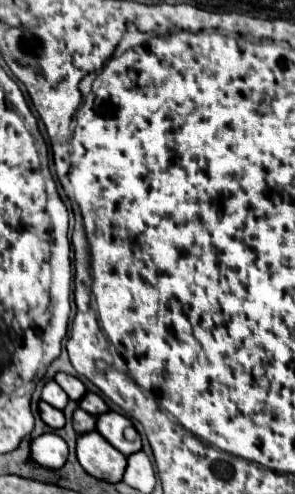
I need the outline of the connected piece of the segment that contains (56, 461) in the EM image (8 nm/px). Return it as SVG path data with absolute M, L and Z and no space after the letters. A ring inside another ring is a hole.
M43 434L33 440L31 456L47 468L61 468L67 460L67 442L57 434Z

